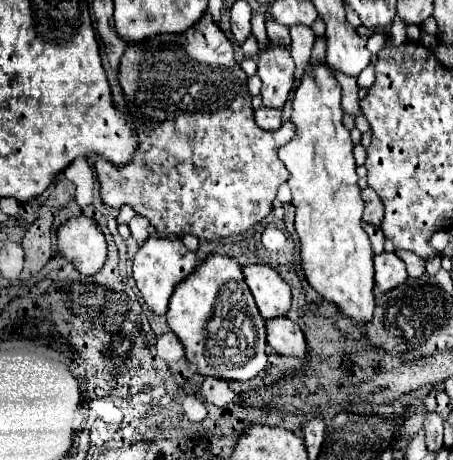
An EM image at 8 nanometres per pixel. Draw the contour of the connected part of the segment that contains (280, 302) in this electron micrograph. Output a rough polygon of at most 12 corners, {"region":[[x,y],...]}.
{"region":[[264,264],[242,268],[260,314],[286,316],[292,290]]}

